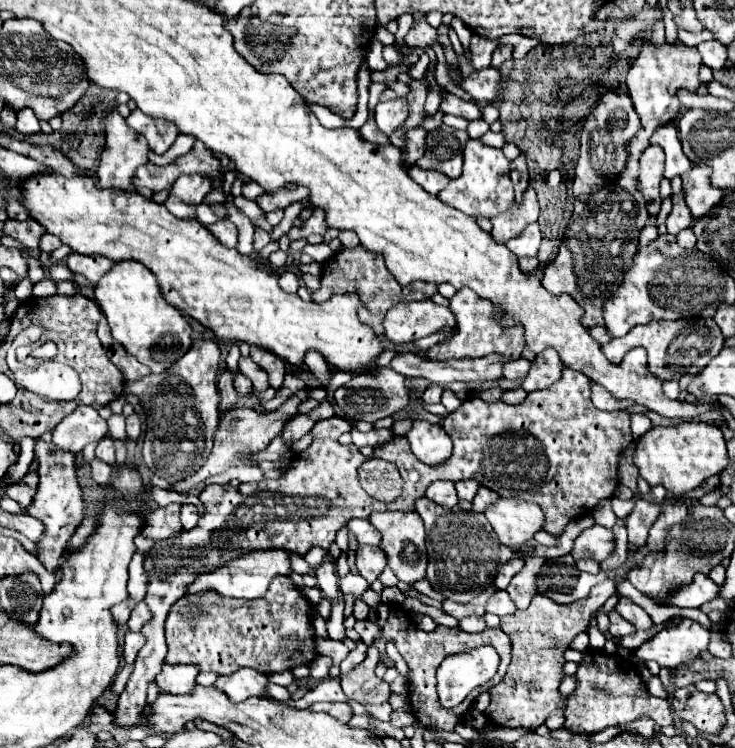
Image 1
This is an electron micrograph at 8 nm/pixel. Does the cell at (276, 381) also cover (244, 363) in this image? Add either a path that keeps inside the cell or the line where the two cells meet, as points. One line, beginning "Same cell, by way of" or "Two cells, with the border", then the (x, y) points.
Two cells, with the border (249, 356), (269, 375), (269, 387)

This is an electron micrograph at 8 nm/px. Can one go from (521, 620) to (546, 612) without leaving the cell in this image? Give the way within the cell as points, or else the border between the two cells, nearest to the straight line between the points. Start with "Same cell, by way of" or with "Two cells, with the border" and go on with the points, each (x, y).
Same cell, by way of (533, 619)

